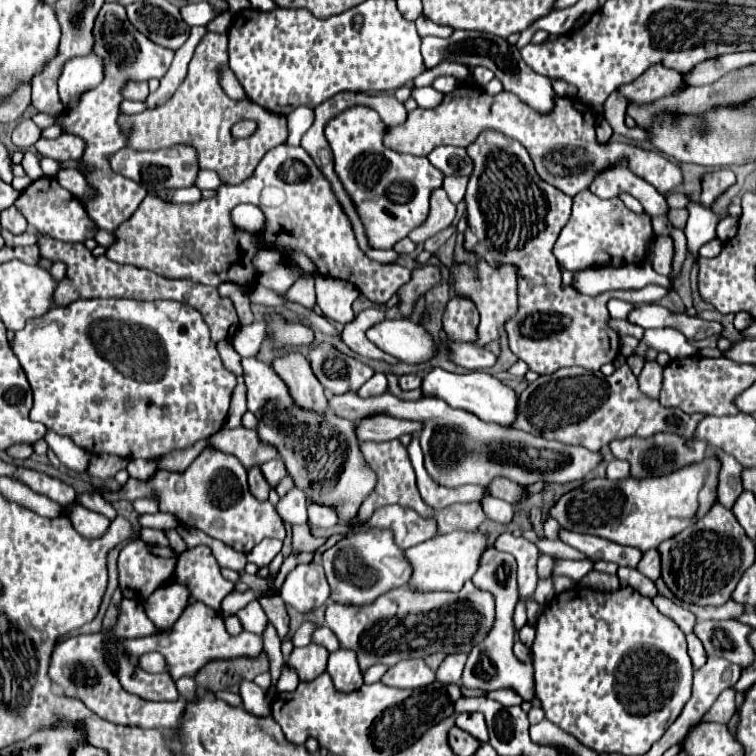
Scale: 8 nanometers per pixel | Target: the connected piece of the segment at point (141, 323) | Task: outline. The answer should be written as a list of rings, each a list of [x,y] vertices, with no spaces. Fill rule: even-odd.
[[[106,298],[106,300],[76,300],[70,306],[52,308],[44,316],[32,320],[16,332],[12,340],[12,350],[16,358],[20,360],[22,370],[26,372],[26,378],[30,382],[30,388],[34,392],[34,406],[30,412],[30,418],[34,422],[42,422],[48,430],[54,430],[60,436],[68,436],[74,440],[76,446],[84,448],[90,454],[116,454],[126,460],[144,458],[144,460],[156,460],[176,448],[188,448],[200,438],[208,438],[216,434],[224,420],[230,406],[230,396],[236,386],[236,376],[228,372],[222,366],[222,360],[218,356],[216,344],[210,340],[210,330],[206,322],[202,320],[200,312],[172,300],[154,300],[154,302],[140,302],[140,300],[118,300],[118,298]]]

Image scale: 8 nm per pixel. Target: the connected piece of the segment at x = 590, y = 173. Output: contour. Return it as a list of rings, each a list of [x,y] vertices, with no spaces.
[[[468,85],[458,86],[456,90],[445,94],[436,108],[417,107],[408,112],[408,118],[402,126],[388,128],[384,144],[396,152],[428,156],[437,146],[466,148],[476,140],[478,132],[484,126],[518,140],[532,156],[538,176],[548,184],[560,188],[568,196],[576,196],[578,192],[588,190],[588,186],[600,172],[612,168],[624,158],[628,160],[632,172],[642,180],[650,182],[658,192],[670,192],[683,180],[680,168],[654,150],[642,150],[632,144],[600,144],[594,132],[594,112],[575,97],[572,99],[557,96],[556,108],[550,114],[542,116],[506,90],[494,96],[482,90],[473,90]]]

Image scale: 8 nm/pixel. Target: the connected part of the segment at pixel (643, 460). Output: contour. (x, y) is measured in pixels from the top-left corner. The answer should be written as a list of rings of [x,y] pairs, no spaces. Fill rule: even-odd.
[[[654,434],[652,438],[624,438],[624,440],[614,440],[610,444],[612,454],[620,460],[630,462],[630,474],[634,478],[646,478],[646,476],[662,476],[662,474],[670,474],[682,466],[700,462],[704,458],[704,450],[706,450],[706,442],[704,440],[690,440],[690,448],[686,444],[684,438],[676,436],[676,434]]]

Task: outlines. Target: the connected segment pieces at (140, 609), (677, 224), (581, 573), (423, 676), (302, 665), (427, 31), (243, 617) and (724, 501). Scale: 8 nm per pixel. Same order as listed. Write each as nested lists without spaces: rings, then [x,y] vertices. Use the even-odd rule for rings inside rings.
[[[123,598],[116,624],[110,634],[119,633],[119,638],[137,638],[161,632],[146,616],[143,603],[136,599]]]
[[[686,208],[670,209],[667,213],[667,217],[674,228],[684,230],[684,226],[686,226],[686,221],[688,218],[688,211]]]
[[[558,558],[554,564],[554,574],[562,574],[562,576],[572,578],[574,582],[580,582],[592,570],[592,566],[594,566],[594,562],[590,558],[584,558],[584,560]]]
[[[422,658],[402,660],[400,664],[388,668],[388,672],[382,676],[382,682],[394,688],[422,688],[434,682],[434,672],[426,666]]]
[[[308,644],[304,648],[294,648],[288,664],[298,672],[300,680],[312,680],[326,672],[328,650],[318,644]]]
[[[420,16],[420,18],[416,20],[416,28],[418,28],[418,34],[420,34],[420,36],[440,36],[440,38],[448,38],[448,36],[454,32],[454,28],[434,24],[432,20],[428,20],[428,18],[424,18],[424,16]]]
[[[258,600],[246,604],[242,610],[238,610],[236,616],[240,618],[242,628],[248,630],[248,632],[252,632],[252,634],[262,634],[264,626],[268,624],[268,618],[266,618],[262,606],[258,604]]]
[[[716,452],[716,456],[722,462],[722,470],[718,476],[718,502],[724,508],[732,508],[732,504],[738,500],[738,496],[744,492],[742,488],[742,466],[740,462],[732,460],[732,456],[724,452]]]

